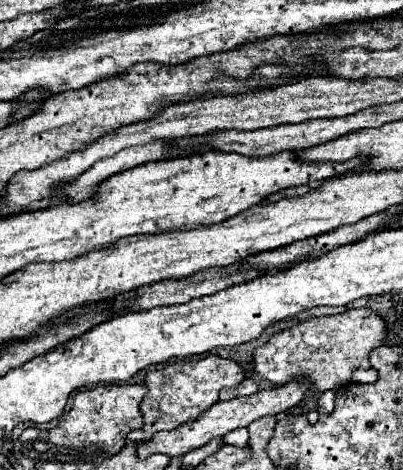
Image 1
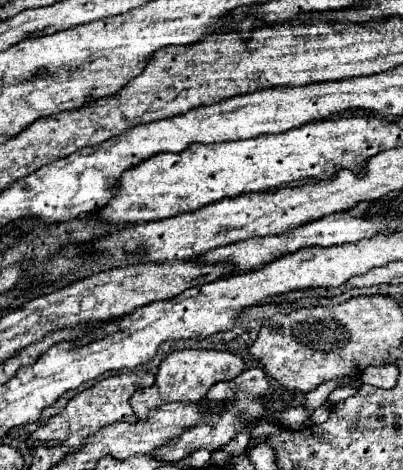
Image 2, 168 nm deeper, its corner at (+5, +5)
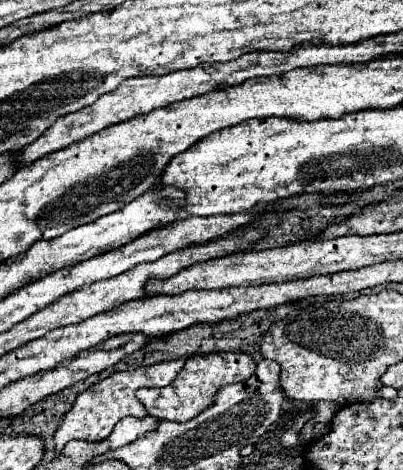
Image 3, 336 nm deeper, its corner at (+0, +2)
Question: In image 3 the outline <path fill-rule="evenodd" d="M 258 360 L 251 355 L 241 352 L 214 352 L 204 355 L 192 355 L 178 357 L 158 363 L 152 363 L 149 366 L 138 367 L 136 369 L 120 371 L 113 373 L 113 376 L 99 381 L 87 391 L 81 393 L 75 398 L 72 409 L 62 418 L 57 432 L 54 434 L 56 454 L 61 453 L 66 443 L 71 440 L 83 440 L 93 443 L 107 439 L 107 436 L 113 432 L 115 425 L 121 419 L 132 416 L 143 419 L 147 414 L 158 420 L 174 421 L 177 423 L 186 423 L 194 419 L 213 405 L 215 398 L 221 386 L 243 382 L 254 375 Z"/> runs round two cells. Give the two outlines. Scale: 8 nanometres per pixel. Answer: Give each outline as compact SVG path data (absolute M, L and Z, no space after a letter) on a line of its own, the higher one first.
M214 352L188 356L183 369L170 385L163 388L142 387L136 392L147 414L158 420L186 423L213 405L221 386L243 382L254 375L258 360L241 352Z
M188 356L178 357L178 359L170 359L152 363L149 366L113 373L113 376L99 381L99 383L89 387L87 391L78 395L72 409L66 413L65 418L62 418L61 424L54 434L56 454L61 453L66 443L71 440L93 443L107 439L107 436L113 432L115 425L125 417L132 416L138 417L138 419L147 417L145 406L136 396L137 390L142 387L163 388L170 385L177 378L179 371L183 369L187 358Z

